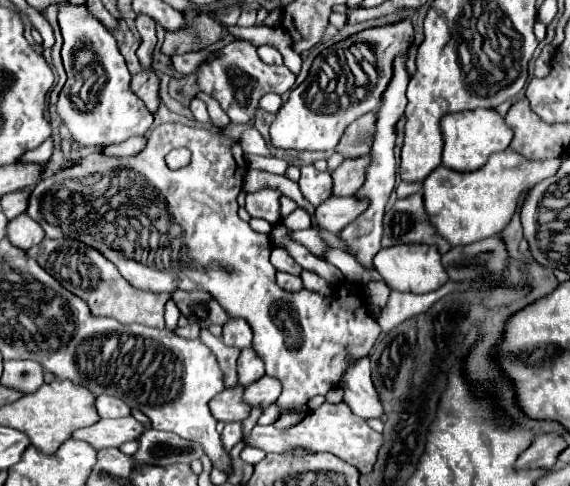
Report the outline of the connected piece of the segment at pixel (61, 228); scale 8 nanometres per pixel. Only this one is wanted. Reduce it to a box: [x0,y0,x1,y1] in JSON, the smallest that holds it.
[26,123,380,409]

